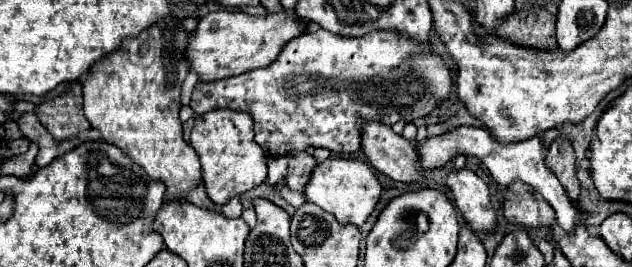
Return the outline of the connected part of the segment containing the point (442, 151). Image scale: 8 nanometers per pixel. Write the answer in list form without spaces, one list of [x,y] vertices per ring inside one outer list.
[[[460,127],[460,129],[454,129],[454,131],[446,133],[446,135],[432,137],[432,139],[426,139],[426,141],[418,143],[418,151],[420,151],[420,161],[422,161],[422,169],[424,171],[432,171],[436,167],[444,167],[458,153],[474,155],[474,157],[478,157],[490,169],[490,175],[500,185],[508,187],[516,179],[532,185],[550,203],[550,207],[554,209],[556,219],[558,219],[562,229],[572,231],[576,227],[576,223],[584,223],[586,215],[580,213],[580,209],[568,199],[568,195],[564,193],[564,187],[560,187],[560,181],[556,179],[556,175],[546,167],[546,163],[544,163],[544,145],[542,145],[542,141],[538,137],[532,137],[532,139],[520,141],[520,143],[502,145],[486,129],[480,129],[480,127]]]

